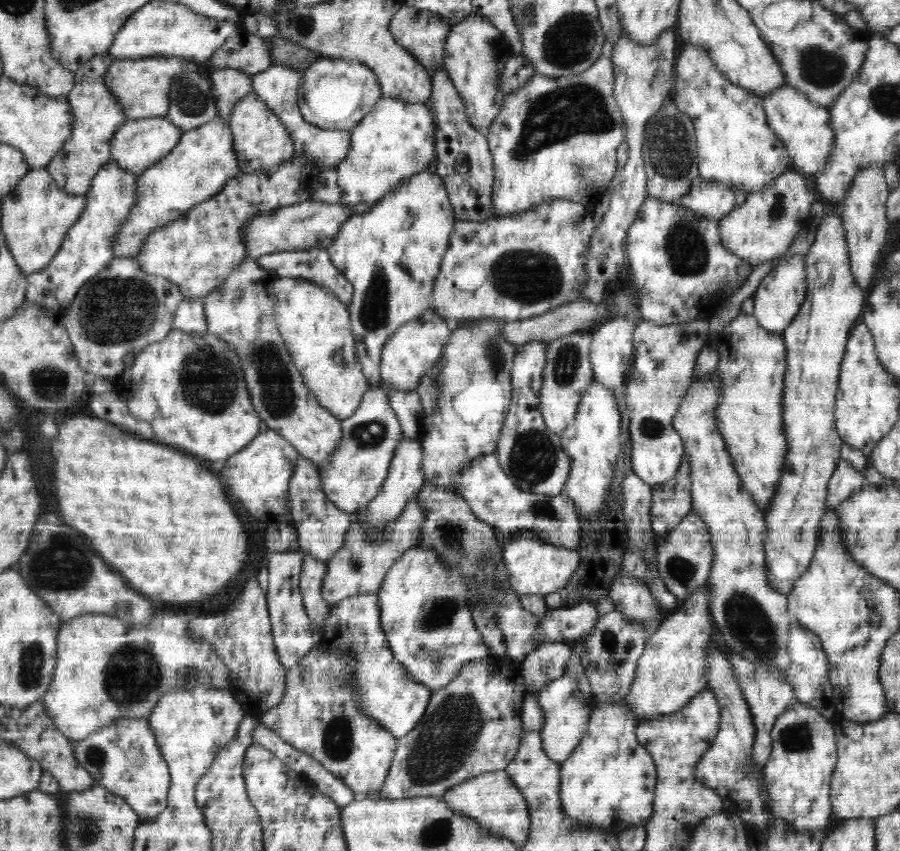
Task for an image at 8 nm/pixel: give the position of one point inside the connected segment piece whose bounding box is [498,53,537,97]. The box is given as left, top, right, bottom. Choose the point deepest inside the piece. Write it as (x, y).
(517, 72)

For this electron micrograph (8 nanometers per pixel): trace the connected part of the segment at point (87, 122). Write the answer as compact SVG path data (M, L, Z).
M108 53L96 55L87 60L75 72L76 86L73 86L66 96L72 107L72 115L74 115L72 134L64 142L64 146L60 148L57 156L46 166L46 169L56 181L56 185L68 194L85 195L90 190L96 172L112 160L110 140L112 140L114 132L128 121L118 99L112 95L110 87L104 81L104 74L108 72L108 66L114 61L114 57Z

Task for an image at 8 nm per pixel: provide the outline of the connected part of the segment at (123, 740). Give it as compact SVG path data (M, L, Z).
M117 718L92 732L74 746L74 757L94 777L95 784L124 798L142 822L151 820L166 809L170 771L158 747L148 718Z

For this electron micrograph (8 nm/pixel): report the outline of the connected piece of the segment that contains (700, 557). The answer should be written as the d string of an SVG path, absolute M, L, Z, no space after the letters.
M691 511L667 534L664 541L658 543L656 567L660 579L666 588L680 601L686 600L692 593L706 584L709 578L713 559L711 536L706 523Z

